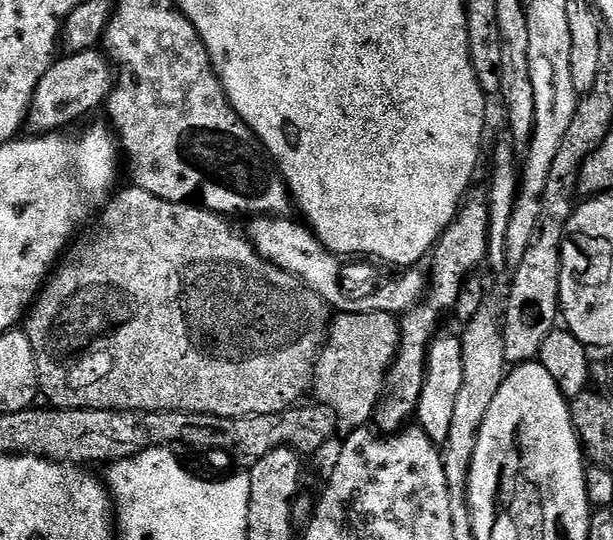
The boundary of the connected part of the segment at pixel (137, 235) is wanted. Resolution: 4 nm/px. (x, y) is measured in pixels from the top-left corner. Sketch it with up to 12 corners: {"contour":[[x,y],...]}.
{"contour":[[120,189],[26,315],[60,410],[292,409],[327,303]]}

